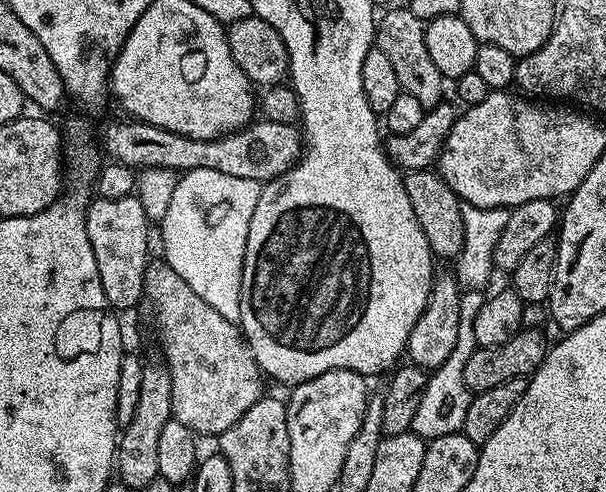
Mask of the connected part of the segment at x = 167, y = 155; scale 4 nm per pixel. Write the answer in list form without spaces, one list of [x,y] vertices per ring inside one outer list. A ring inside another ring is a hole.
[[[254,119],[233,133],[204,141],[172,133],[158,125],[148,125],[146,121],[124,120],[111,122],[102,131],[99,145],[106,154],[110,153],[108,156],[112,160],[137,171],[142,169],[184,171],[207,167],[211,171],[223,171],[223,175],[236,175],[239,179],[255,179],[264,183],[274,181],[279,175],[289,172],[303,152],[303,133],[296,124]]]

